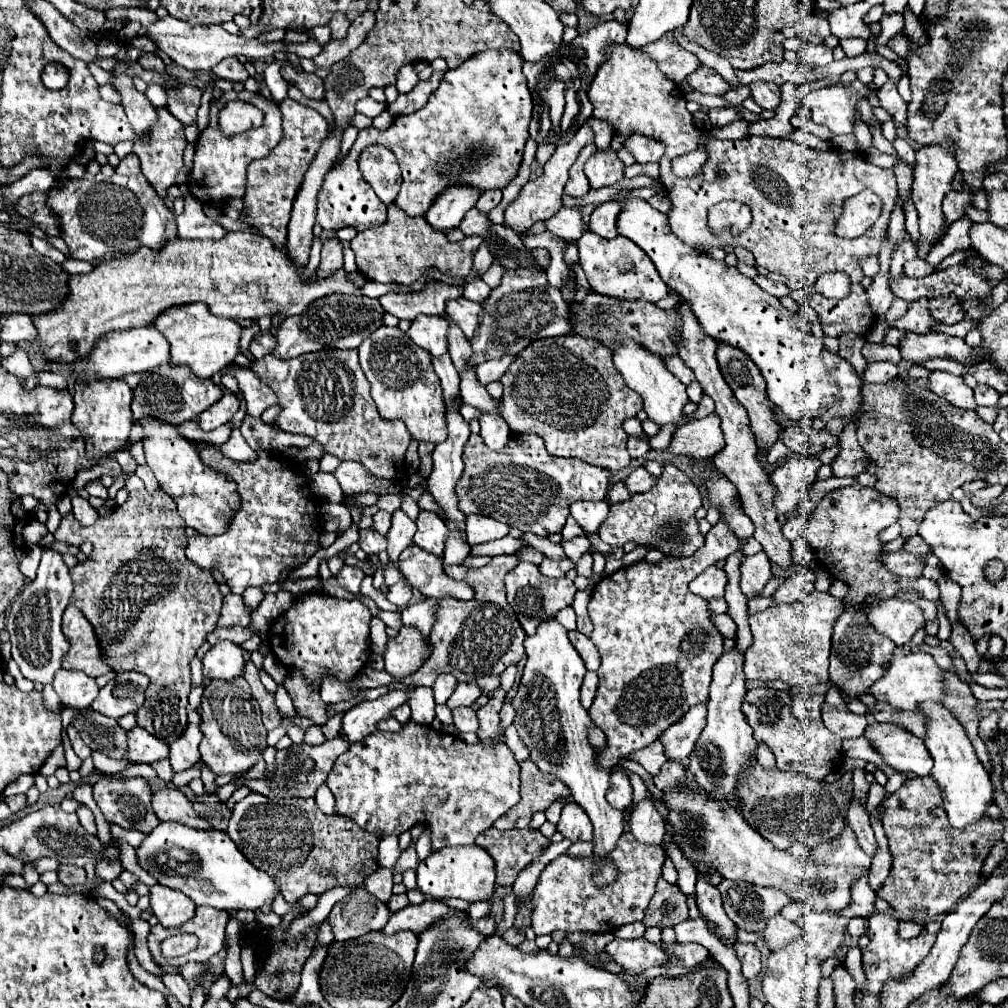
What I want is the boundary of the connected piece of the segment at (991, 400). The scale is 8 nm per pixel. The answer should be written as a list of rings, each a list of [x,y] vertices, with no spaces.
[[[977,385],[973,391],[977,405],[995,405],[999,401],[999,393],[989,385]]]

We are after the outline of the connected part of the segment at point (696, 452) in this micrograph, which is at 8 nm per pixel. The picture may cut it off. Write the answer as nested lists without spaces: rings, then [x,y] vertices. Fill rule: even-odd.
[[[711,413],[703,419],[693,419],[677,429],[667,451],[675,455],[691,455],[691,457],[707,457],[711,459],[715,453],[723,449],[723,431],[721,417]]]

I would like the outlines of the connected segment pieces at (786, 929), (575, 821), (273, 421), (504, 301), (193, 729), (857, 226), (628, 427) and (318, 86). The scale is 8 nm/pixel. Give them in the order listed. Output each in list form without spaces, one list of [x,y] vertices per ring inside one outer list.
[[[777,913],[769,917],[761,935],[769,951],[779,951],[779,949],[785,949],[793,939],[801,937],[801,927],[797,921],[789,921],[781,913]]]
[[[573,801],[565,803],[561,811],[561,819],[557,823],[557,831],[561,831],[571,841],[591,841],[593,839],[591,821],[587,819],[585,811]]]
[[[273,405],[273,407],[269,407],[267,411],[263,411],[263,415],[261,415],[261,419],[267,423],[267,425],[271,425],[271,427],[275,427],[275,429],[279,429],[279,425],[277,425],[277,417],[281,415],[281,407],[277,407],[277,405]]]
[[[505,271],[501,285],[493,289],[487,303],[483,303],[483,323],[479,327],[479,335],[475,335],[475,339],[471,341],[471,363],[477,365],[485,359],[497,359],[505,353],[519,353],[527,345],[543,337],[567,335],[571,333],[571,327],[567,327],[567,315],[569,311],[561,297],[561,291],[547,283],[545,271]]]
[[[199,709],[189,711],[187,715],[187,727],[183,731],[183,735],[171,743],[171,753],[169,753],[169,761],[173,771],[183,771],[189,769],[193,765],[197,765],[197,761],[201,759],[199,755],[199,743],[201,743],[201,717],[199,717]]]
[[[869,189],[861,191],[859,195],[845,201],[845,207],[843,207],[845,211],[835,223],[835,233],[847,239],[863,235],[881,215],[881,207],[883,203],[873,191]]]
[[[631,417],[631,419],[627,419],[625,423],[623,423],[623,429],[625,429],[625,433],[629,435],[629,437],[647,437],[645,433],[643,433],[643,427],[641,427],[641,423],[635,419],[635,417]]]
[[[283,67],[281,69],[281,75],[287,81],[293,81],[307,99],[315,99],[315,101],[321,101],[323,99],[325,85],[323,85],[323,79],[317,77],[315,73],[297,73],[291,67]]]

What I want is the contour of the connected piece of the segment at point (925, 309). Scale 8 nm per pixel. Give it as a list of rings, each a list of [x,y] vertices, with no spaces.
[[[919,299],[915,303],[909,305],[909,311],[905,317],[901,317],[895,327],[897,329],[909,329],[915,333],[931,333],[935,331],[935,327],[939,325],[939,321],[931,315],[929,311],[929,301],[927,299]]]

